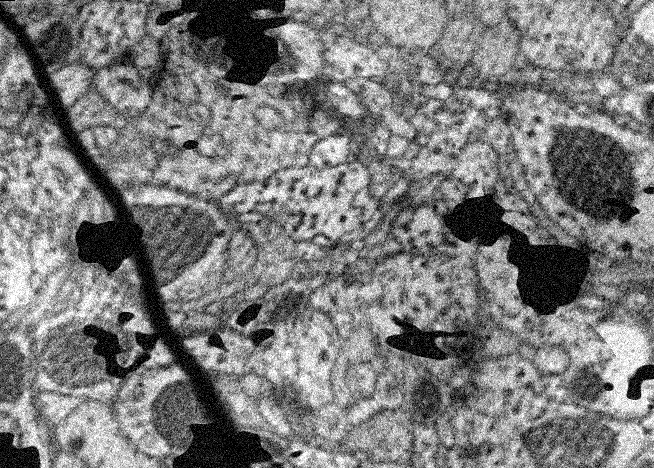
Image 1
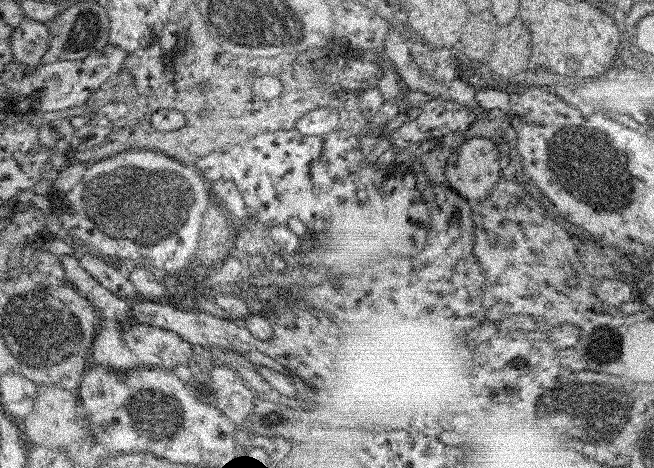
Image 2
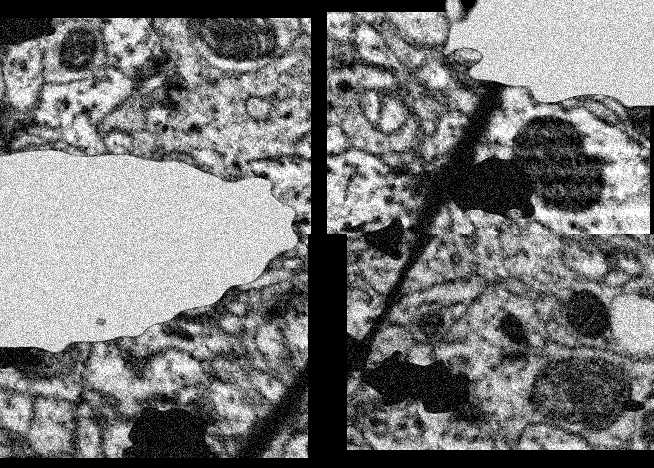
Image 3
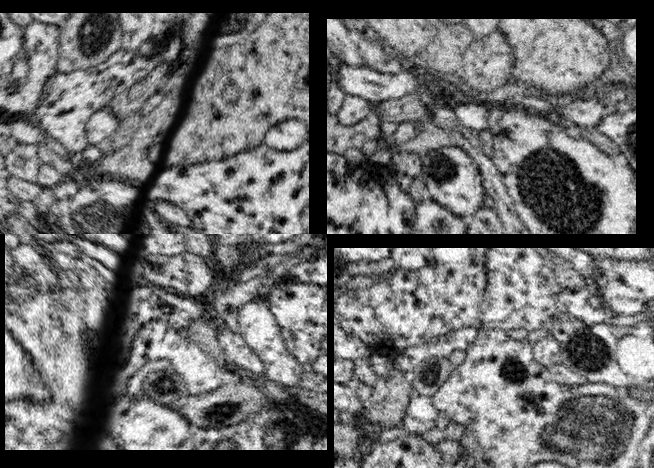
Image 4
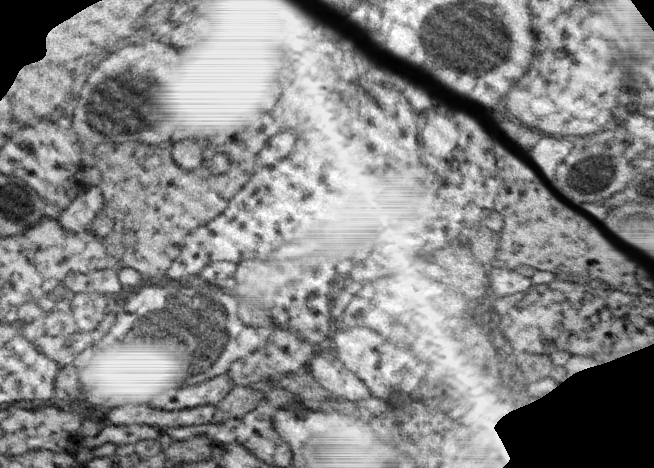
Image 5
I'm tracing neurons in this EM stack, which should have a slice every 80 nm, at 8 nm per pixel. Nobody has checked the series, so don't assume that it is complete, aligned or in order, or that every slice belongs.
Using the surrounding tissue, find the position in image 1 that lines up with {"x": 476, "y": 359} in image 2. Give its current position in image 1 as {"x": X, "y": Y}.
{"x": 469, "y": 384}

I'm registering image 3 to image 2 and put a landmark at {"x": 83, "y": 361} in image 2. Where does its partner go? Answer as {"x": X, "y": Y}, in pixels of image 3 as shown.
{"x": 87, "y": 380}

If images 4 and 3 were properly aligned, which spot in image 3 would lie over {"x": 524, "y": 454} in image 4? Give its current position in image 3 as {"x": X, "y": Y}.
{"x": 519, "y": 413}

